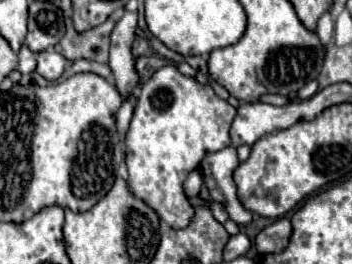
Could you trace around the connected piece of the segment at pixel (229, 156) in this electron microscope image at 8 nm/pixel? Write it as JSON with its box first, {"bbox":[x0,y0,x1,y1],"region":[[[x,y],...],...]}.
{"bbox":[201,147,251,225],"region":[[[225,147],[215,153],[207,153],[201,161],[201,173],[205,177],[207,191],[211,195],[211,201],[225,205],[229,219],[233,219],[237,225],[245,225],[251,221],[251,213],[241,205],[241,201],[235,195],[235,183],[233,183],[233,171],[237,169],[237,151],[235,147]]]}

